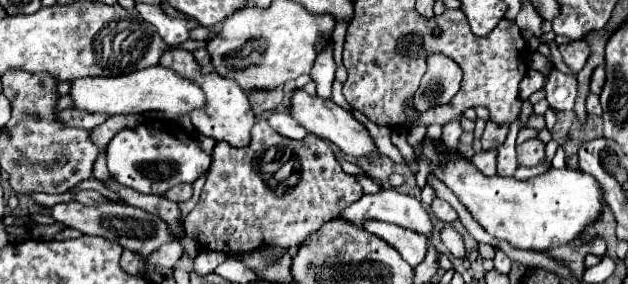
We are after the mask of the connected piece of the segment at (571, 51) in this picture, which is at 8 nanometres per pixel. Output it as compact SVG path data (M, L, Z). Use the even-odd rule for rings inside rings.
M584 39L558 45L558 49L560 49L560 53L562 53L564 63L566 63L566 65L570 67L570 71L574 71L574 73L578 73L578 71L584 67L584 63L586 63L586 59L588 59L588 55L590 55L590 47L588 47L588 43L586 43Z

